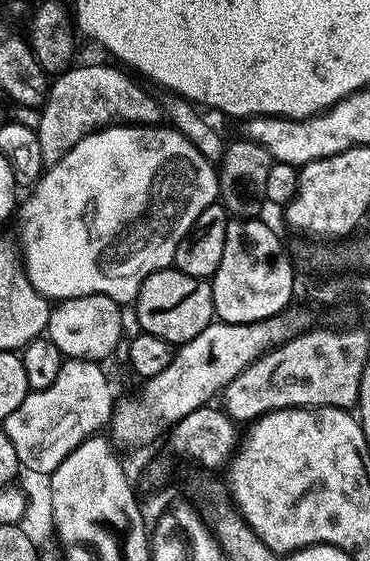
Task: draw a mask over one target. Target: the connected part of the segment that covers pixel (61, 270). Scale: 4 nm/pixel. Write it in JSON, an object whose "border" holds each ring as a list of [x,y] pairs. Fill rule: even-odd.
{"border":[[[113,124],[107,125],[103,129],[93,130],[92,133],[84,135],[84,138],[78,140],[73,147],[69,148],[55,166],[47,167],[44,173],[40,175],[40,181],[37,182],[35,186],[31,187],[29,194],[32,195],[30,195],[25,202],[23,199],[22,205],[18,210],[18,218],[20,214],[21,220],[24,221],[24,254],[22,253],[22,265],[27,271],[30,284],[43,298],[49,300],[63,300],[65,298],[81,298],[82,296],[90,296],[91,294],[105,294],[113,298],[115,302],[121,304],[127,304],[128,302],[128,304],[132,304],[136,301],[136,297],[140,291],[140,285],[142,285],[152,273],[156,270],[167,270],[173,265],[178,244],[190,232],[190,228],[196,223],[198,216],[202,216],[202,212],[217,201],[218,195],[221,193],[222,189],[217,167],[213,165],[211,161],[204,158],[202,152],[194,146],[191,140],[185,138],[179,130],[173,128],[166,128],[166,130],[162,129],[163,128],[149,128],[147,125]],[[168,154],[184,154],[184,156],[178,156],[178,160],[172,160],[172,162],[178,162],[178,166],[184,166],[184,176],[186,176],[184,182],[188,184],[188,206],[194,206],[196,194],[198,194],[198,198],[200,198],[198,202],[200,202],[201,208],[190,208],[188,214],[184,216],[182,224],[178,222],[178,226],[176,226],[178,230],[142,230],[142,224],[140,224],[140,228],[138,228],[138,226],[136,226],[136,228],[130,226],[130,230],[118,230],[120,224],[122,224],[122,220],[128,220],[130,216],[138,214],[138,212],[144,208],[144,204],[146,204],[146,194],[148,194],[148,192],[146,192],[148,180],[150,180],[152,172],[156,170],[156,166],[162,164],[162,162],[168,158]],[[100,200],[106,200],[106,210],[100,210],[100,216],[98,216],[98,218],[80,218],[88,206],[92,206],[94,202],[98,204]]]}

